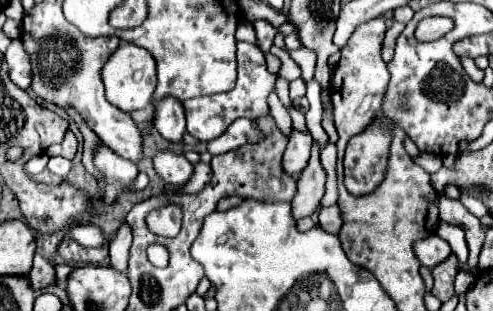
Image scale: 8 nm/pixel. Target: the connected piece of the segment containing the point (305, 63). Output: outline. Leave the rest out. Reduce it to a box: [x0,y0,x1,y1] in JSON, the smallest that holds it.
[288,46,316,83]

